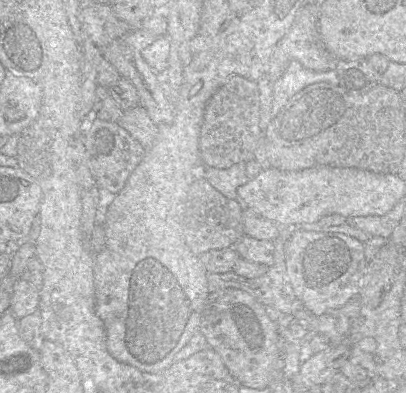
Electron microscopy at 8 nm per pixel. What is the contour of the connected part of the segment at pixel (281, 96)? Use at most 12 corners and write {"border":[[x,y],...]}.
{"border":[[291,61],[273,83],[271,117],[296,93],[320,82],[339,85],[333,69],[318,72]]}

